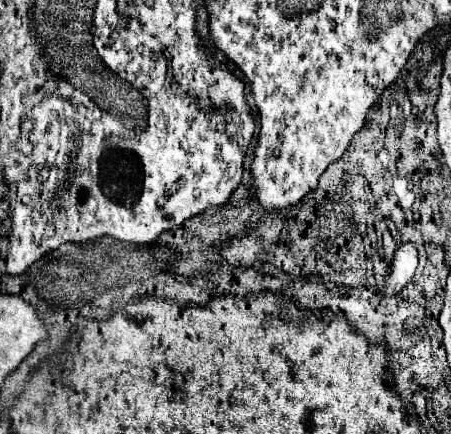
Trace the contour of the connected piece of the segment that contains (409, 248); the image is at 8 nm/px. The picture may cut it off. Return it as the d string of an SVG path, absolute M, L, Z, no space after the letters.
M403 243L395 251L393 265L385 277L385 297L393 297L401 293L401 289L409 283L417 269L417 249L413 243Z

